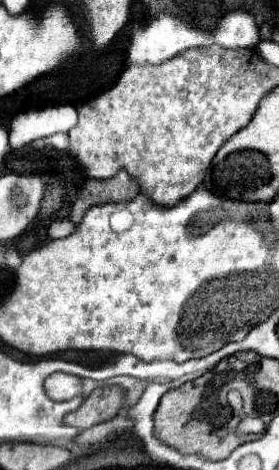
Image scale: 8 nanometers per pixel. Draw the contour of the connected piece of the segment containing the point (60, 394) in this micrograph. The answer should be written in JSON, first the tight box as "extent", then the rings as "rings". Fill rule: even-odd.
{"extent":[45,373,81,401],"rings":[[[53,373],[45,379],[45,393],[53,401],[67,401],[81,395],[81,379],[75,375]]]}

